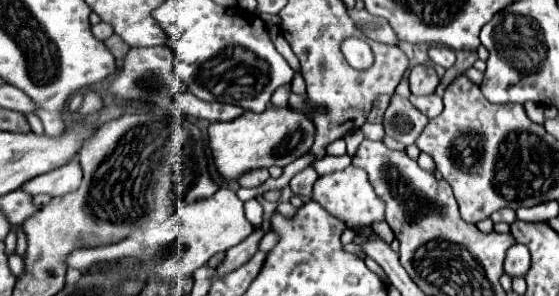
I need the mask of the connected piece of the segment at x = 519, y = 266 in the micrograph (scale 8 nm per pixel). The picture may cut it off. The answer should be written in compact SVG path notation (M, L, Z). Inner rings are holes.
M516 243L514 247L510 247L508 255L506 255L506 261L504 261L504 271L506 275L510 275L512 279L514 277L524 277L530 269L530 251Z

